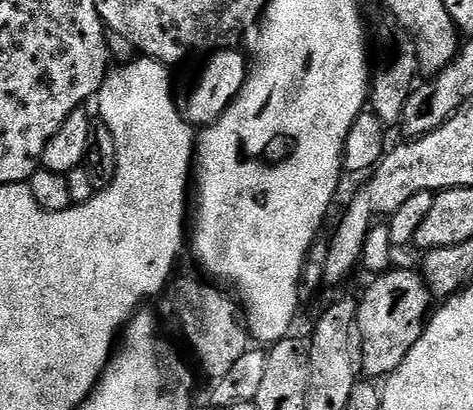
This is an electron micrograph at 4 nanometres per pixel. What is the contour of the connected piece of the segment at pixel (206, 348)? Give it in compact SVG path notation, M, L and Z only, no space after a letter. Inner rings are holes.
M204 277L179 278L172 283L168 291L169 298L173 301L173 314L177 317L190 348L197 350L197 358L201 361L202 368L210 374L210 379L227 376L231 364L235 364L235 360L239 360L239 356L243 356L243 352L251 348L251 335L243 317L242 307L234 295L232 298L228 294L228 289Z

